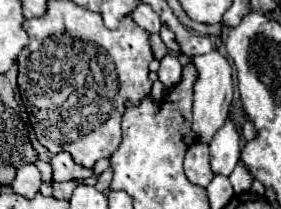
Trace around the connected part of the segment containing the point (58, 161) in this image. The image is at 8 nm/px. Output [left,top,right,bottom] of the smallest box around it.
[49,150,93,182]

